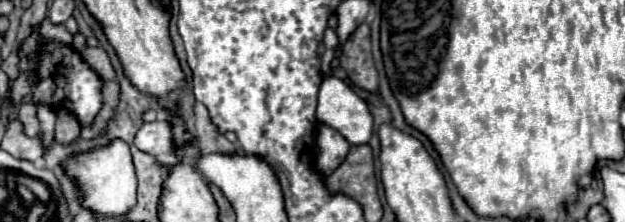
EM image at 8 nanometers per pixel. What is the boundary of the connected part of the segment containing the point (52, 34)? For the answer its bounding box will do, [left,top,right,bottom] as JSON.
[40,16,73,46]

